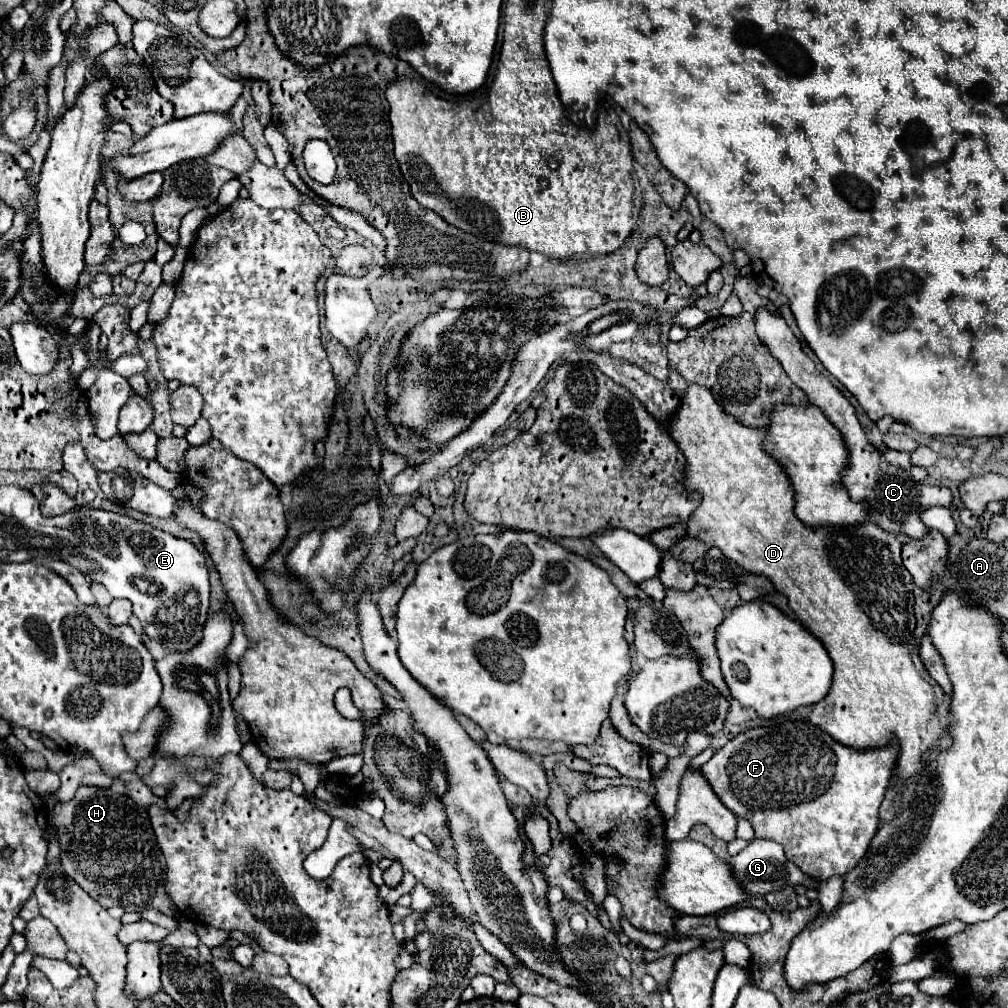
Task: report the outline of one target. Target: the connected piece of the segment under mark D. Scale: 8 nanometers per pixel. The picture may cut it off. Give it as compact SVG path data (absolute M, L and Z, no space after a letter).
M689 385L689 391L685 393L685 397L681 399L681 405L677 409L677 415L673 417L669 435L673 437L673 441L679 445L679 449L683 451L685 459L687 459L687 465L685 465L685 487L689 491L699 491L703 495L703 501L701 505L697 507L697 511L691 515L691 519L687 521L687 535L707 543L709 547L719 547L729 559L733 559L739 567L743 567L745 571L749 573L757 573L757 575L765 575L769 577L769 581L773 583L773 587L783 593L787 599L789 599L789 607L793 609L793 613L797 615L797 619L815 635L821 639L821 643L825 645L829 657L833 659L833 665L835 665L835 673L833 673L833 683L831 683L831 689L829 693L811 707L809 711L809 721L817 727L821 727L823 731L827 731L833 739L837 739L839 743L847 745L847 747L853 747L853 749L871 749L871 747L883 747L891 741L891 737L895 735L899 739L899 761L897 761L897 769L895 769L895 775L899 777L901 785L907 783L907 779L911 779L913 775L917 775L921 771L921 757L923 753L929 751L929 747L937 741L937 737L941 737L947 729L947 723L951 721L949 717L949 697L943 695L943 689L931 679L931 675L925 671L921 659L919 659L919 653L917 653L917 639L913 635L915 631L915 613L913 613L913 579L911 579L911 573L903 567L903 561L901 561L901 543L897 541L895 535L891 533L885 533L879 525L871 523L871 521L863 521L859 525L837 525L835 529L833 527L827 527L827 529L813 529L805 523L801 523L795 513L793 513L793 505L795 505L795 493L791 489L791 483L787 479L787 475L783 473L783 469L779 467L779 463L769 457L767 453L763 453L763 439L765 439L765 429L751 429L751 427L745 427L741 425L737 419L733 419L731 415L727 415L717 403L715 399L711 397L711 393L701 387L701 385Z

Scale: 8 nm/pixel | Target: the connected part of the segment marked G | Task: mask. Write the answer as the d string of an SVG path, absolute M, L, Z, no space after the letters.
M753 839L739 855L729 859L735 877L741 881L741 885L751 893L751 895L767 895L775 889L781 889L785 885L797 885L803 883L805 887L819 887L817 881L813 881L809 875L799 873L799 867L795 867L783 853L783 847L771 839Z

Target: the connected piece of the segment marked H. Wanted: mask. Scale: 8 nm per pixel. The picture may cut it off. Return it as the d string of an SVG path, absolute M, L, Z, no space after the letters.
M79 787L69 803L57 803L49 811L49 823L57 829L63 871L105 909L119 905L127 913L159 909L177 915L165 893L165 857L155 841L147 807L137 807L127 795L115 795L111 789Z

